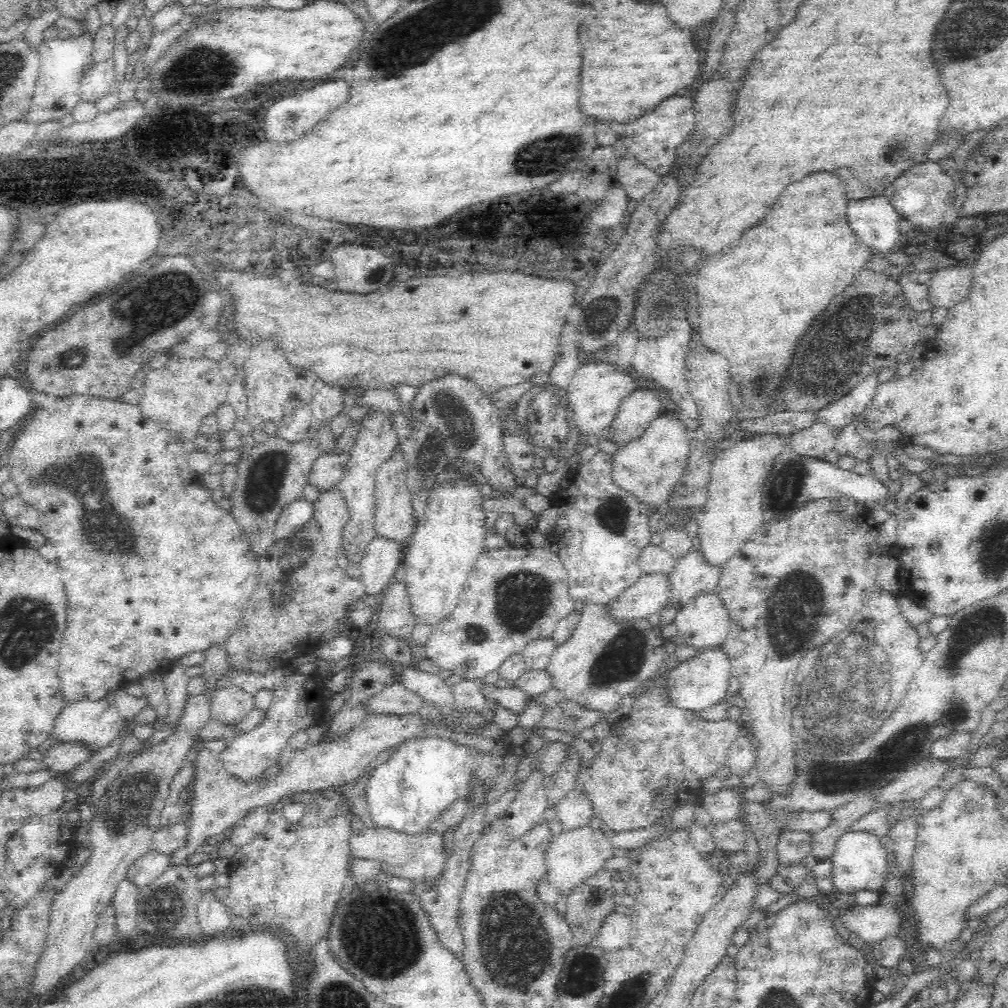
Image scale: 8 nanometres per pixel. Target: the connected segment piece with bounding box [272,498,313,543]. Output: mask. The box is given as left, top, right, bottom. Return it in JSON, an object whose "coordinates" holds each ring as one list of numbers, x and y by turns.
{"coordinates":[[304,498,290,502,281,510,279,518,276,520,273,532,273,543,280,539,286,539,298,532,311,521,313,514,313,504]]}

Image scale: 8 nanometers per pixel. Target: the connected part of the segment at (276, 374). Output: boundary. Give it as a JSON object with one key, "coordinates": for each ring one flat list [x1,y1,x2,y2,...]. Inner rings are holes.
{"coordinates":[[256,343,241,364,245,374,241,388,247,408,244,417,251,426,252,442,266,440,270,432,290,442,316,437,315,432,322,421,330,422,333,416,345,410,343,388,322,382,312,371,290,367,282,351,276,350,272,343]]}

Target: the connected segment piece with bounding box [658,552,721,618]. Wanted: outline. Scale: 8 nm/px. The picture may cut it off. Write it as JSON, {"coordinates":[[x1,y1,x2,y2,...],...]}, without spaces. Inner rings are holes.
{"coordinates":[[688,552,680,558,667,577,668,598,666,606,658,610,664,617,672,617,686,602,715,592,721,576,721,568,711,568,698,552],[678,604,678,607,671,608]]}

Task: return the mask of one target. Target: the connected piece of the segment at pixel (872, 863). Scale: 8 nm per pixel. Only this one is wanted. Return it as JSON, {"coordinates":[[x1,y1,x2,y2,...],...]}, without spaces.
{"coordinates":[[846,831,834,846,834,852,832,854,832,871,831,877,834,883,834,888,842,894,858,894,858,892,864,892,864,890,870,890,870,892,882,893,882,886,887,880,886,869,890,861,890,853,888,845,884,845,880,842,880,838,876,835,868,833,866,831]]}

